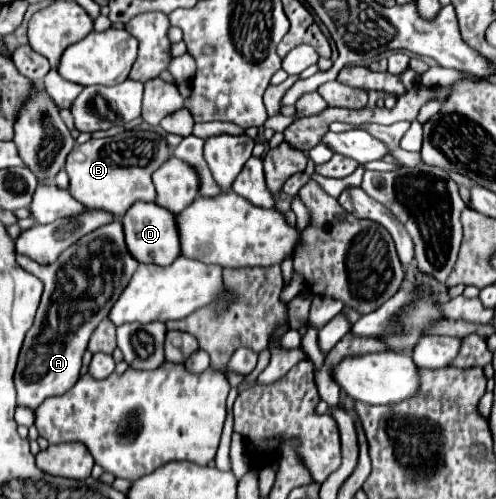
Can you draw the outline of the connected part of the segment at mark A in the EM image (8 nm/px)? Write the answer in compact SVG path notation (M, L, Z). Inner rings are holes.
M115 220L107 226L93 230L91 234L77 240L55 264L37 264L27 256L17 256L17 264L37 276L45 290L31 330L25 336L17 372L17 404L37 408L45 398L65 394L79 378L81 358L87 350L87 342L97 328L97 324L107 318L109 310L129 284L133 272L137 270L137 260L127 252L123 240L121 222ZM113 278L115 278L115 302L113 298ZM67 318L67 320L59 320Z

